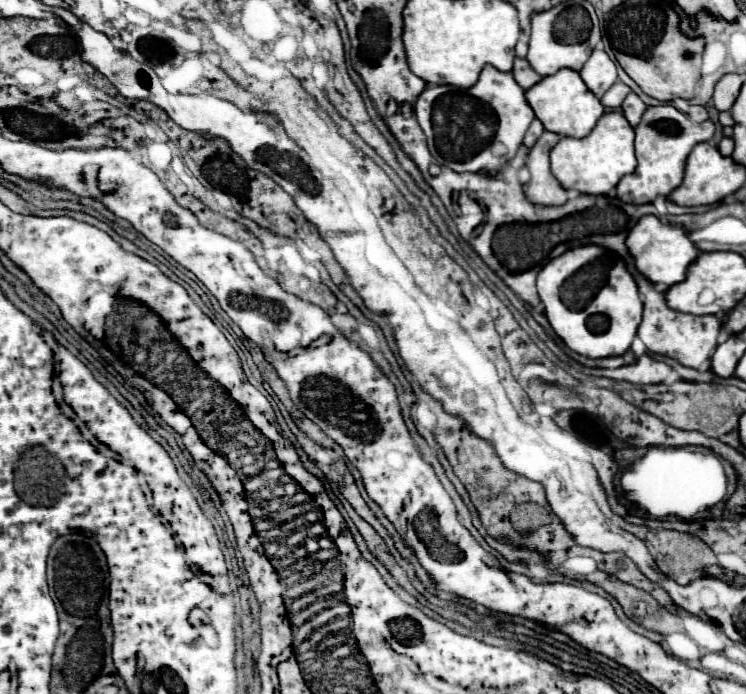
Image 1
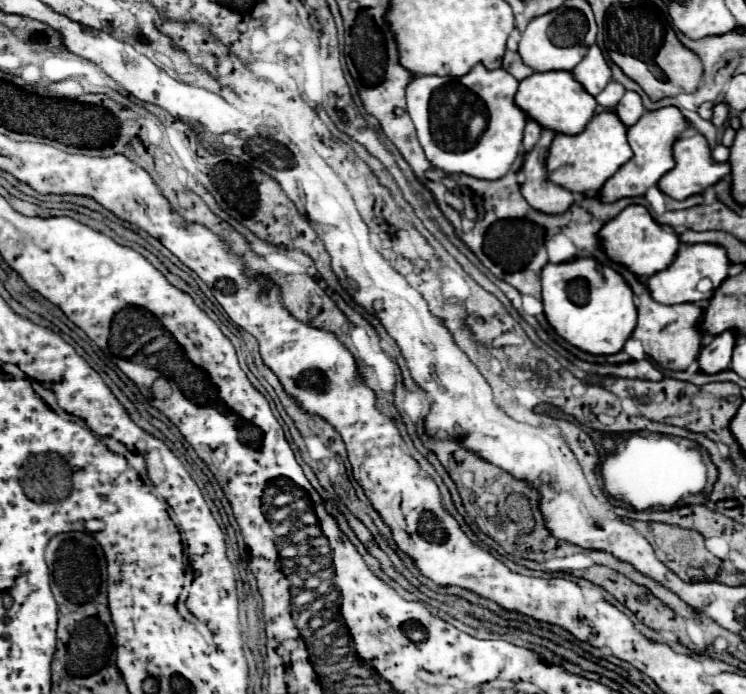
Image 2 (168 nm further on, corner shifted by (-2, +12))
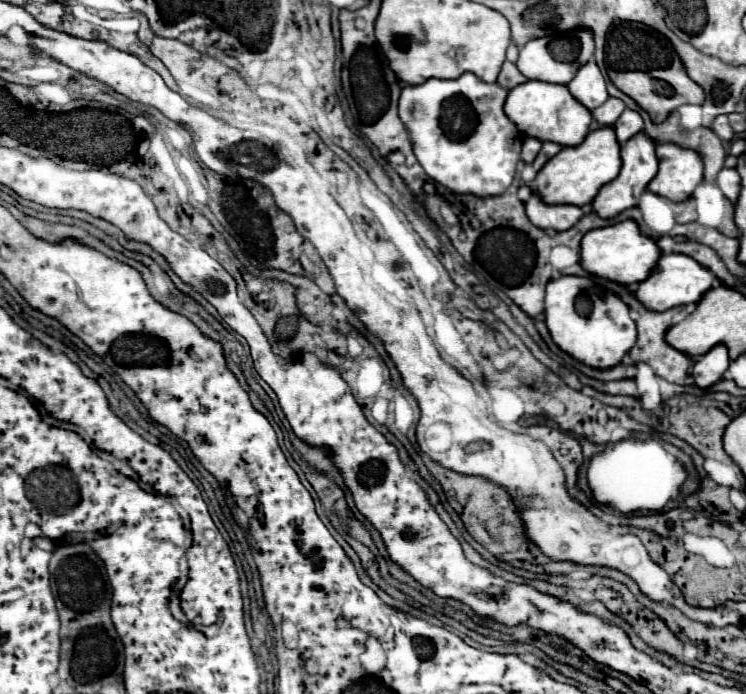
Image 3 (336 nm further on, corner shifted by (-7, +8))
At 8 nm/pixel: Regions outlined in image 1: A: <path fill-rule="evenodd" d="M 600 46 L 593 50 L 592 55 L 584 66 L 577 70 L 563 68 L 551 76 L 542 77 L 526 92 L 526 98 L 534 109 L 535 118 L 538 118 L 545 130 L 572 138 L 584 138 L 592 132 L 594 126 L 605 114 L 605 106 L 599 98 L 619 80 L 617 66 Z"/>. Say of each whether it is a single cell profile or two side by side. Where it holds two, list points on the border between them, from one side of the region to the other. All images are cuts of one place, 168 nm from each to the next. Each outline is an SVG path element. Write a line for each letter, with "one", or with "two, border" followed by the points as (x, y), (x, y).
A: two, border (579, 71), (579, 75), (585, 85), (598, 98)

